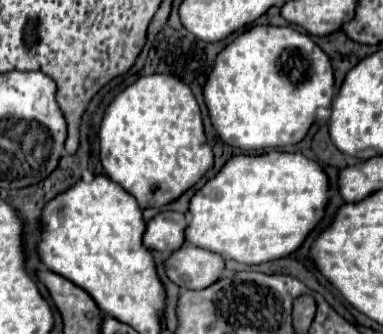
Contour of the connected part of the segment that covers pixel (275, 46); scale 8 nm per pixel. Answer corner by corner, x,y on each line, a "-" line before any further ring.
254,26
218,54
204,98
212,124
226,144
264,152
306,138
316,110
332,104
334,70
326,52
308,34
290,26

